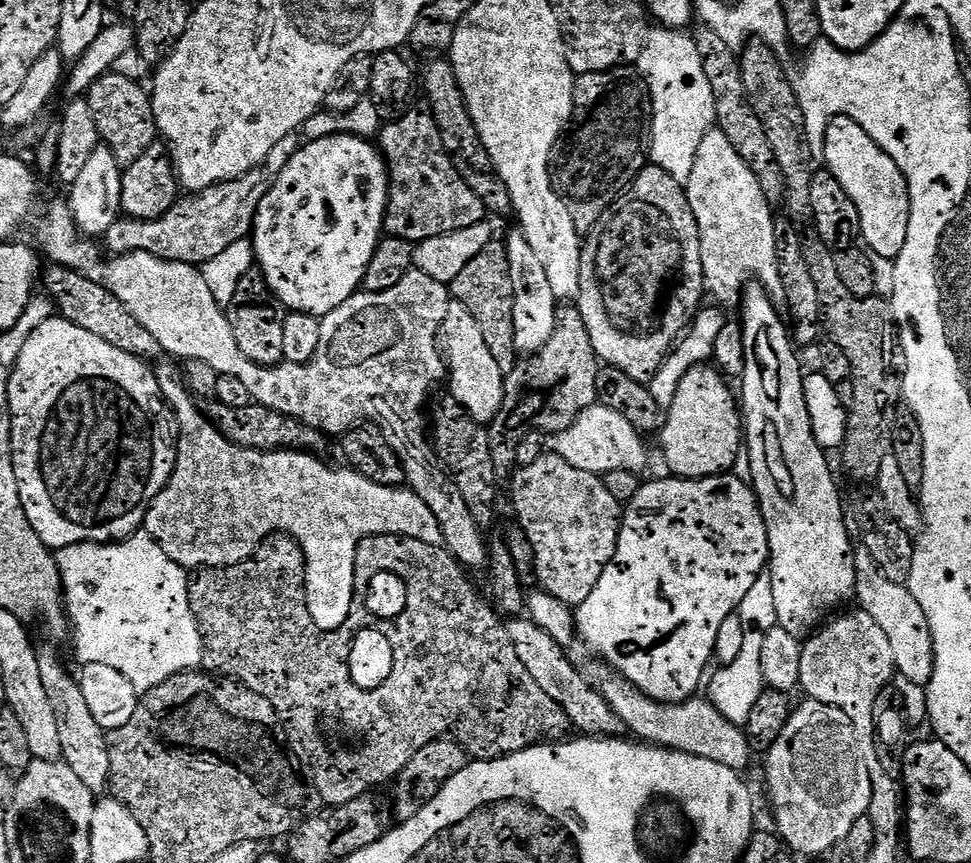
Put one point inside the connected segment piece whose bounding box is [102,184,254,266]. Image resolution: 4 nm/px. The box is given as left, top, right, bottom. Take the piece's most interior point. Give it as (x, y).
(196, 230)

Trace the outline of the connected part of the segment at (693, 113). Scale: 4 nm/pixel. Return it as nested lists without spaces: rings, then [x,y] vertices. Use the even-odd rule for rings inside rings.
[[[656,26],[645,35],[644,48],[636,63],[647,88],[650,103],[650,135],[648,138],[648,156],[651,163],[666,170],[672,177],[686,182],[691,174],[697,150],[707,134],[717,123],[716,103],[709,79],[706,78],[703,56],[695,41],[686,37],[679,29]]]

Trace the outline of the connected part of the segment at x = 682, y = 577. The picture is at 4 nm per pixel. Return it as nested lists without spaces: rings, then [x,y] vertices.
[[[736,474],[707,476],[701,480],[667,478],[668,480],[652,480],[649,484],[642,485],[633,494],[632,501],[623,509],[616,552],[612,555],[612,561],[608,563],[606,570],[602,570],[602,578],[598,578],[594,594],[590,594],[590,598],[586,598],[586,602],[582,602],[574,612],[579,639],[584,639],[590,647],[596,648],[597,654],[604,659],[601,661],[619,672],[639,692],[646,693],[652,700],[659,700],[661,704],[681,704],[683,700],[693,699],[697,695],[696,687],[699,686],[700,679],[702,684],[709,671],[708,663],[712,660],[712,651],[717,651],[720,631],[726,618],[739,609],[746,594],[750,594],[750,586],[754,586],[754,582],[765,575],[766,565],[770,560],[768,528],[764,525],[764,515],[760,513],[758,497],[745,481],[744,485],[738,477],[732,475]]]

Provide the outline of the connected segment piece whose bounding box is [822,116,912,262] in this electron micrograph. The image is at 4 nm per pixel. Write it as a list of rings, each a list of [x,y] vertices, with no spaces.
[[[847,116],[835,117],[825,128],[828,129],[824,132],[822,160],[824,156],[825,162],[828,163],[825,164],[826,170],[840,183],[842,190],[846,190],[846,194],[850,194],[850,198],[858,210],[860,215],[859,235],[862,240],[864,236],[865,242],[868,243],[866,245],[867,251],[873,257],[881,256],[882,259],[888,260],[888,262],[895,262],[902,250],[902,246],[906,246],[906,234],[908,233],[908,223],[910,222],[908,211],[912,209],[908,201],[908,183],[905,182],[904,175],[900,173],[900,167],[868,137],[866,130],[862,126],[858,126]]]

